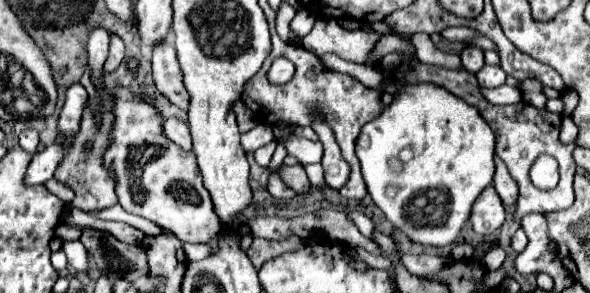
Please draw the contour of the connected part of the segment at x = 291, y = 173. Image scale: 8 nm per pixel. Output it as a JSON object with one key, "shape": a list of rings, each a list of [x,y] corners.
{"shape":[[[282,164],[282,166],[278,166],[274,172],[280,174],[282,182],[284,182],[288,188],[292,188],[294,192],[298,192],[298,194],[308,192],[310,182],[308,182],[308,176],[306,176],[306,170],[304,170],[302,164],[294,164],[294,166],[284,166],[284,164]]]}

